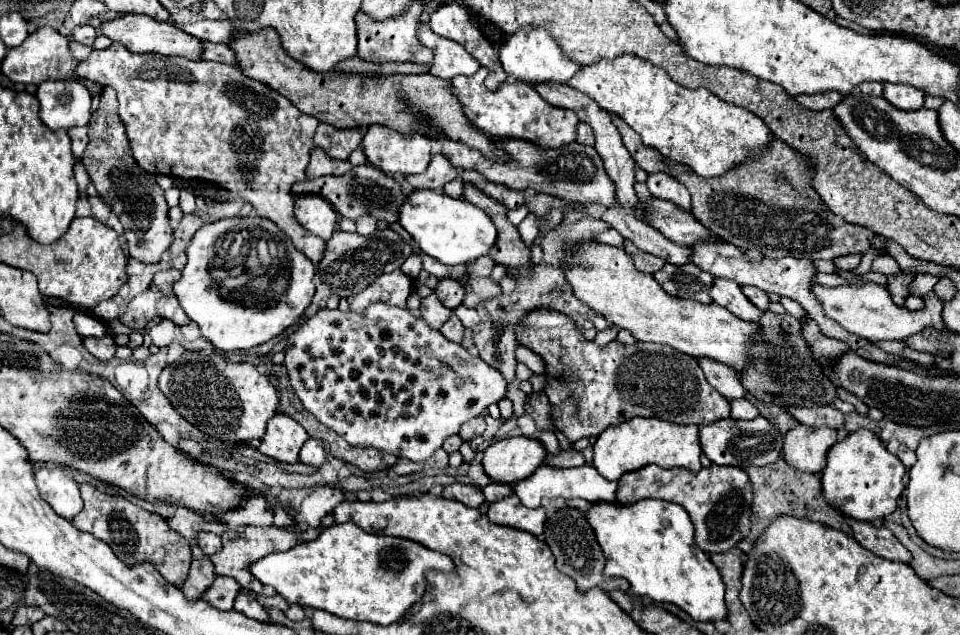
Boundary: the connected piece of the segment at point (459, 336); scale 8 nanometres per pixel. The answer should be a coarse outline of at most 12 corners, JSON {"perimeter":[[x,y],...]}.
{"perimeter":[[457,315],[439,329],[447,339],[461,343],[463,325]]}

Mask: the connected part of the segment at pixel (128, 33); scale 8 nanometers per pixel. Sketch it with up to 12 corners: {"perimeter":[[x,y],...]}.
{"perimeter":[[149,15],[107,21],[101,33],[133,53],[201,61],[203,41]]}

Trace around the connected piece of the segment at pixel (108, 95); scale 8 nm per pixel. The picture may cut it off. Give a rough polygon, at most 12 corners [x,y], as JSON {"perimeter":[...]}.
{"perimeter":[[115,91],[89,123],[83,165],[123,223],[129,255],[173,239],[155,175],[129,153]]}

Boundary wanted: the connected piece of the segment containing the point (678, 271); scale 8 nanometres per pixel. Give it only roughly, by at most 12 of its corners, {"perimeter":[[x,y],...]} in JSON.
{"perimeter":[[665,263],[655,281],[673,297],[713,303],[711,273]]}

